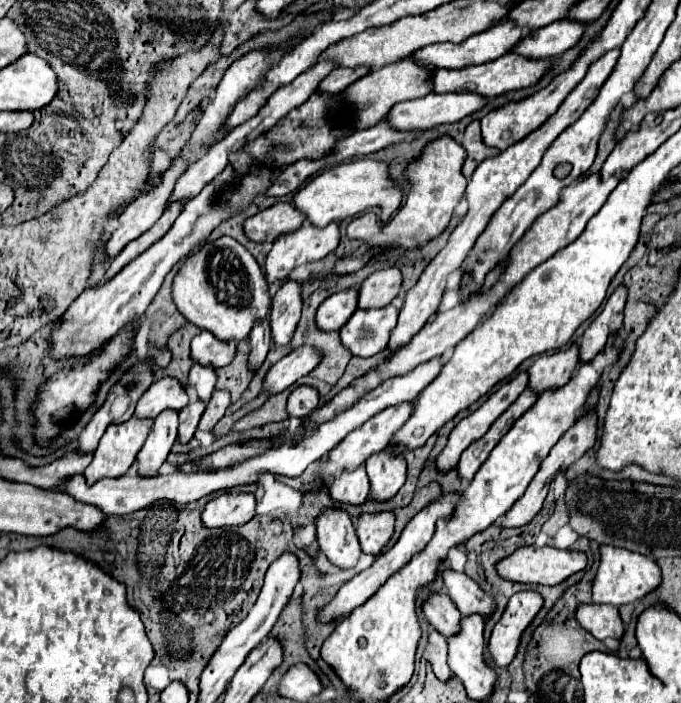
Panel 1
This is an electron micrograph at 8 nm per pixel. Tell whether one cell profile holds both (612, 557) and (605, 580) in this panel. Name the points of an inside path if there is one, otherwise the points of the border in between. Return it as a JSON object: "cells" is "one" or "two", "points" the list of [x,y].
{"cells":"one","points":[[608,574]]}

